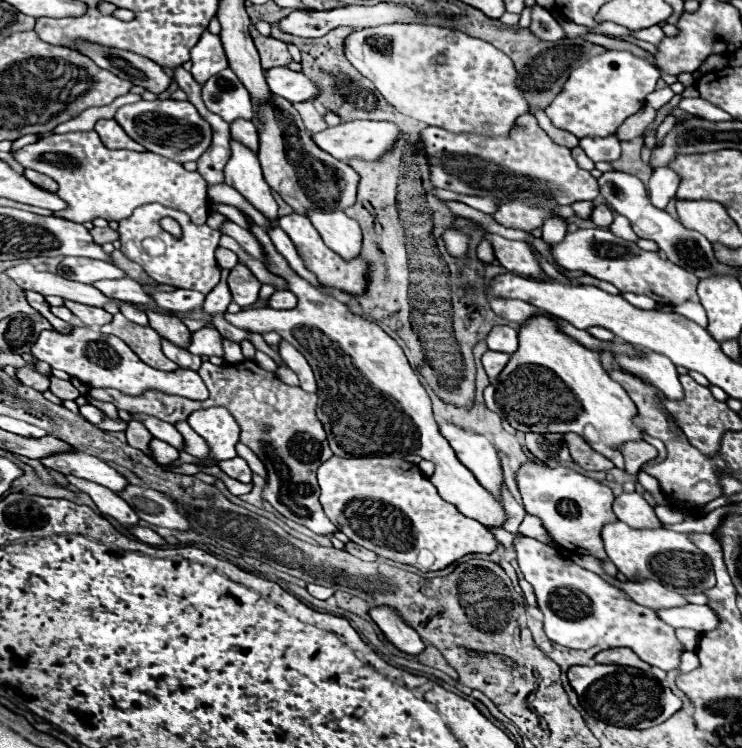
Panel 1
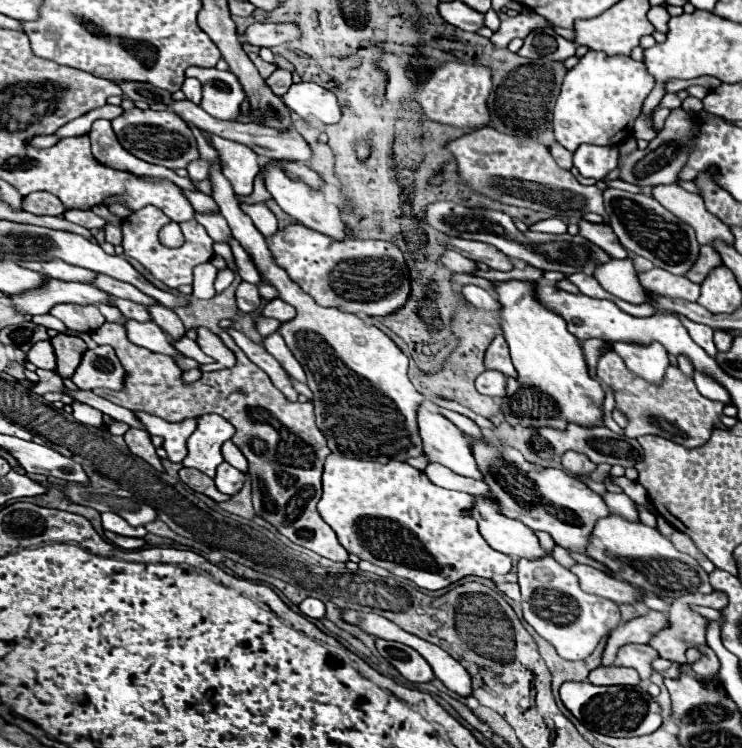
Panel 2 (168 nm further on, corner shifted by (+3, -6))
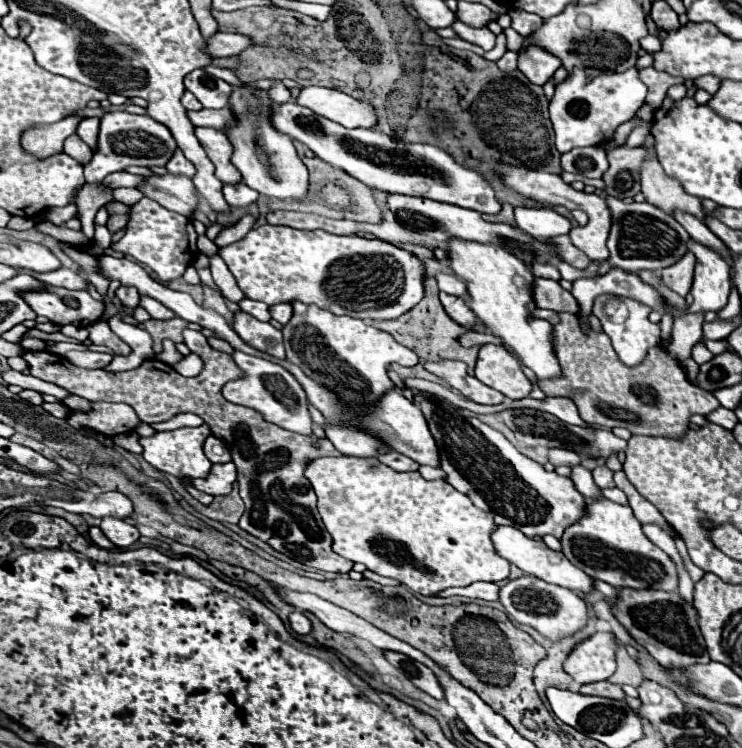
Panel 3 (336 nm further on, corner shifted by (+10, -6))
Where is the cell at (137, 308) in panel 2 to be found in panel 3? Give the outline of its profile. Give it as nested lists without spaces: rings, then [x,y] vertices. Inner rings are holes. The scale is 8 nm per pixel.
[[[124,285],[118,287],[116,297],[118,297],[118,301],[120,301],[124,307],[130,307],[130,309],[136,309],[136,307],[138,307],[138,301],[140,301],[138,291],[136,291],[134,287],[124,287]]]

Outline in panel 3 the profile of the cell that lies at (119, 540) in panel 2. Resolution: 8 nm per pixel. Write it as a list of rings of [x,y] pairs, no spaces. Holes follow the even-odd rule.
[[[90,527],[90,539],[98,545],[98,547],[104,547],[104,549],[116,549],[116,545],[110,541],[110,539],[106,539],[106,535],[100,531],[100,527]]]

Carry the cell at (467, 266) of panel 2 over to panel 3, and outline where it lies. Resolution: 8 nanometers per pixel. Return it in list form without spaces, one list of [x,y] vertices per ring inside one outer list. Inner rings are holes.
[[[262,225],[250,229],[244,239],[218,249],[218,255],[236,277],[244,295],[266,305],[290,303],[296,299],[302,303],[314,303],[334,315],[348,315],[358,319],[398,319],[424,297],[426,275],[422,261],[414,253],[380,239],[364,239],[358,235],[340,237],[322,229],[300,231],[292,227]]]

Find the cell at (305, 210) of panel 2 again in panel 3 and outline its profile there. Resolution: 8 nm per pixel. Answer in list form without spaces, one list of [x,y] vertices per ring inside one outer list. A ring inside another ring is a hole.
[[[252,83],[244,87],[236,87],[230,97],[230,107],[238,115],[238,125],[228,133],[228,139],[234,145],[232,163],[242,173],[244,183],[266,197],[276,199],[294,199],[304,201],[308,197],[308,169],[296,155],[292,145],[292,137],[278,133],[270,121],[270,97],[266,91],[254,87]]]

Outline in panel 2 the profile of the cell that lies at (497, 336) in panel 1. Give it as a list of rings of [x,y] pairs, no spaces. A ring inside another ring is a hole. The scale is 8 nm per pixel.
[[[503,335],[495,337],[495,341],[489,345],[487,353],[485,353],[485,369],[491,369],[491,371],[499,371],[503,373],[505,377],[517,377],[517,371],[511,363],[511,357],[509,357],[509,347],[505,345],[505,339]]]

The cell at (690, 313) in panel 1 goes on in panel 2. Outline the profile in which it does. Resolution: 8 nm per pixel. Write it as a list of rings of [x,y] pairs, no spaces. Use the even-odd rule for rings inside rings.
[[[679,315],[679,319],[681,319],[681,323],[685,325],[685,329],[689,331],[691,339],[693,339],[699,347],[703,347],[705,353],[709,353],[709,357],[715,357],[715,355],[717,355],[717,349],[715,349],[715,343],[713,343],[713,329],[709,329],[709,327],[705,327],[705,325],[697,325],[697,323],[693,323],[693,321],[687,321],[687,317],[681,317],[681,315]]]

